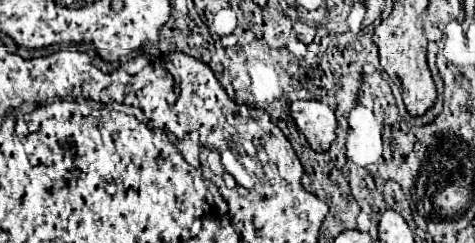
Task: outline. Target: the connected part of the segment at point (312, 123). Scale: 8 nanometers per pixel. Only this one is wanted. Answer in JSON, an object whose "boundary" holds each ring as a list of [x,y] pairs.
{"boundary":[[[294,101],[290,113],[314,151],[328,151],[336,139],[334,111],[320,101]]]}

